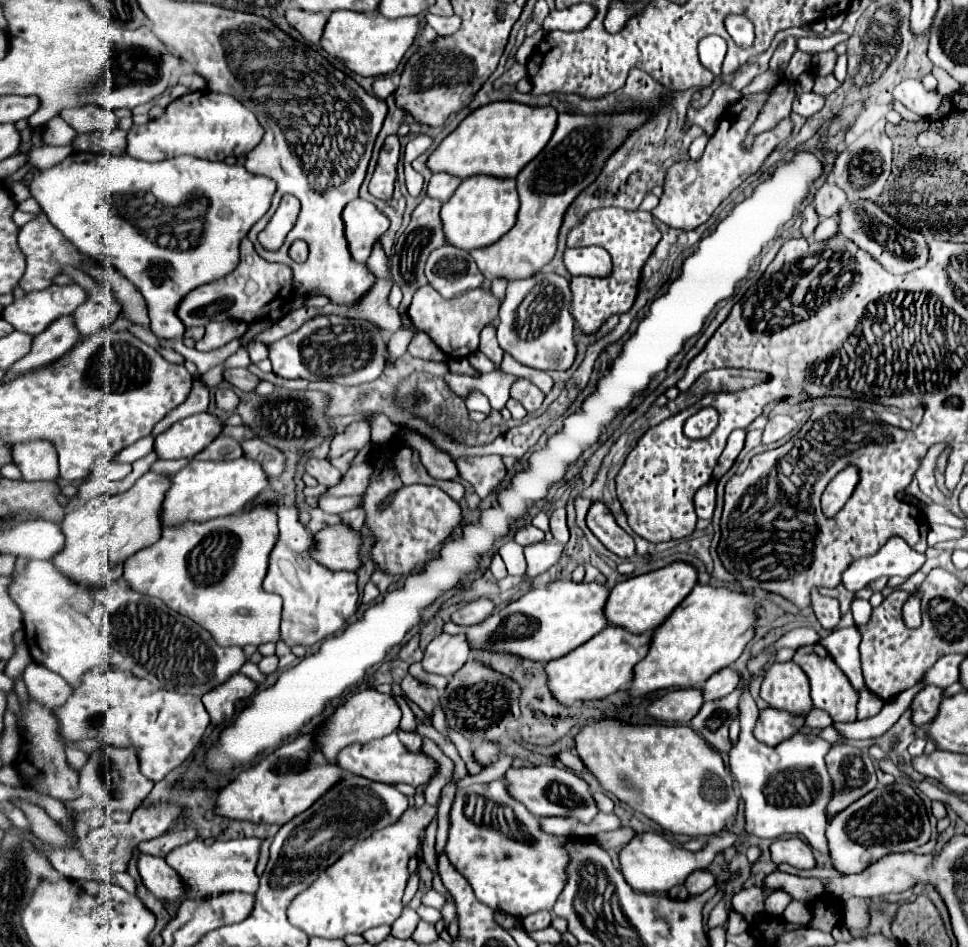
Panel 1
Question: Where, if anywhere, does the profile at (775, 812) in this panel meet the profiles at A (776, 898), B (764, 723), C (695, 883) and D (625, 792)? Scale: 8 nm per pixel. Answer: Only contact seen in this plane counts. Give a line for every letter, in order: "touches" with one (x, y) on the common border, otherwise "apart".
A: apart
B: touches (767, 743)
C: apart
D: touches (733, 781)

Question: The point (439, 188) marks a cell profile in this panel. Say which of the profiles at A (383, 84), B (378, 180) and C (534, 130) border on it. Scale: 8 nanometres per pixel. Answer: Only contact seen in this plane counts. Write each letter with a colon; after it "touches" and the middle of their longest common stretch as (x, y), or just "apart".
A: apart
B: apart
C: touches (449, 173)

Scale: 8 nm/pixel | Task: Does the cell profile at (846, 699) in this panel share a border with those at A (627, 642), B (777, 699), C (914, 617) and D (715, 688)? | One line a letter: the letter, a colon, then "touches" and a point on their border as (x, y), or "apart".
A: apart
B: touches (808, 679)
C: apart
D: apart

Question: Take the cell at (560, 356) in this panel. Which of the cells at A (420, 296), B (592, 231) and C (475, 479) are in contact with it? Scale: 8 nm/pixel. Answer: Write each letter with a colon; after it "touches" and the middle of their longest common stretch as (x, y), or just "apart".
A: touches (498, 311)
B: touches (571, 305)
C: apart

